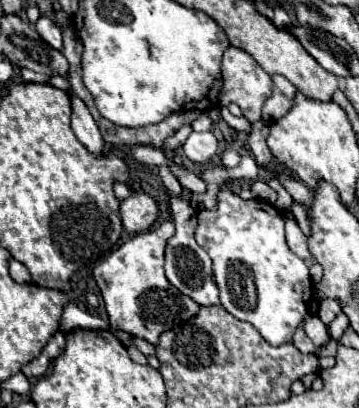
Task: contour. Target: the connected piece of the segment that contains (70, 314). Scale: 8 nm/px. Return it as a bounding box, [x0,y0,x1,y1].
[59,302,109,332]

